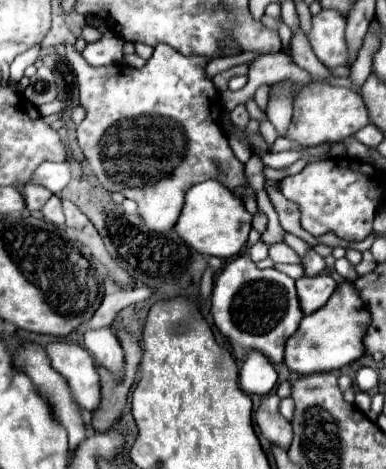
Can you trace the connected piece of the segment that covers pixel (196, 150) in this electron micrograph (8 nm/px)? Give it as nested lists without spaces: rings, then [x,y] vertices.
[[[66,44],[64,48],[66,60],[77,80],[79,102],[86,108],[86,118],[78,126],[78,144],[100,186],[108,192],[122,192],[126,198],[132,198],[148,228],[154,228],[156,232],[170,230],[180,216],[186,190],[198,182],[214,178],[230,190],[248,184],[244,164],[234,156],[228,138],[218,124],[218,92],[212,80],[204,74],[204,66],[210,58],[182,56],[172,46],[158,44],[144,68],[132,68],[126,64],[92,68],[80,62],[82,54],[72,44]]]

